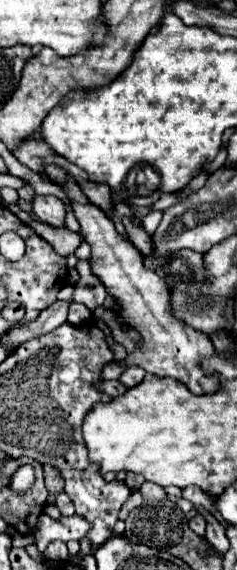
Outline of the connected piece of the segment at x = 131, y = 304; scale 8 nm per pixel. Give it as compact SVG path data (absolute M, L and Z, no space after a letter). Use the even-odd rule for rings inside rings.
M54 165L46 167L46 173L52 181L64 187L64 193L72 201L72 209L80 223L80 231L92 247L90 259L92 273L102 281L108 293L112 293L118 299L120 317L126 321L126 325L134 327L144 339L144 345L126 357L126 365L128 367L138 365L158 377L172 377L184 383L194 395L216 393L220 389L218 373L206 373L202 369L202 361L218 353L210 337L202 337L202 333L194 333L194 329L186 329L182 321L174 321L174 317L170 317L170 309L166 309L166 285L162 277L158 273L150 273L148 269L144 269L142 253L130 241L118 235L114 223L106 217L104 211L88 203L88 199L82 195L74 179Z

